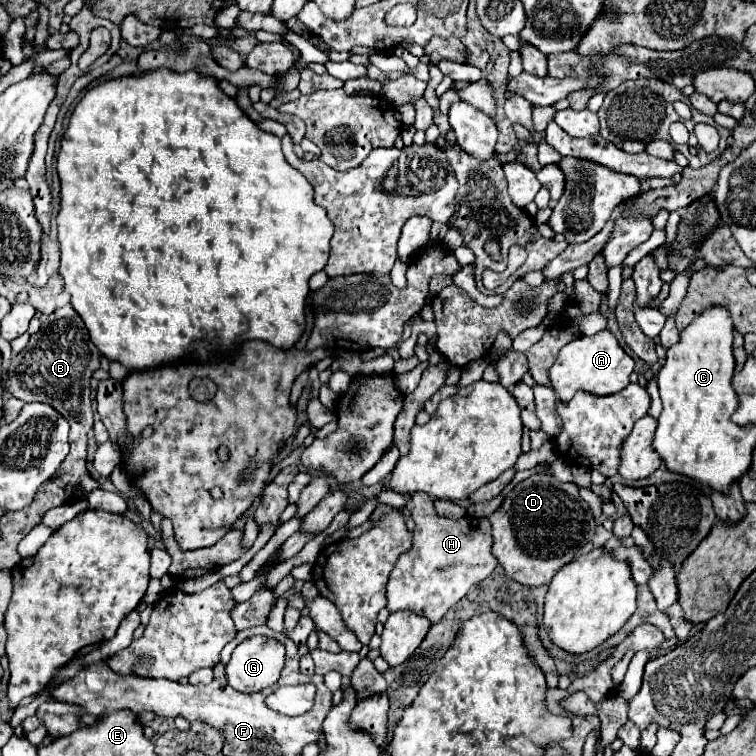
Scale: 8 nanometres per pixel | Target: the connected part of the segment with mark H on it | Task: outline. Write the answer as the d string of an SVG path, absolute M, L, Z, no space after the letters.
M413 493L407 503L415 521L413 547L399 557L389 583L387 583L387 609L391 613L409 609L427 617L431 623L439 623L441 617L467 595L467 591L493 573L497 561L491 553L493 537L489 519L463 517L463 521L451 521L439 517L431 497Z

